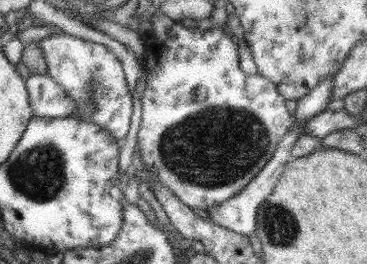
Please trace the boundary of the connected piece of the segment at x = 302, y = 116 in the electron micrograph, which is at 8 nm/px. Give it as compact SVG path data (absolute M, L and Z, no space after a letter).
M333 78L322 79L312 88L310 94L298 100L298 108L294 112L295 122L303 126L305 122L312 120L318 113L322 113L328 107L328 101L332 97Z

